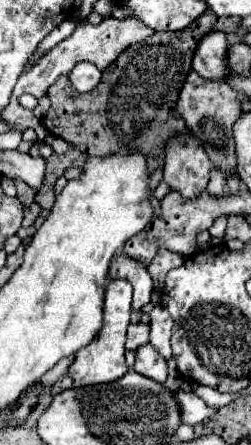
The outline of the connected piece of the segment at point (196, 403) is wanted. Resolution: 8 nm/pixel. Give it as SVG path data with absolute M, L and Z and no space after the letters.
M178 391L176 393L176 399L180 403L180 409L182 409L182 423L188 423L188 425L196 425L196 423L204 423L208 419L212 419L216 415L216 407L208 407L198 395L194 393L184 393L184 391Z

